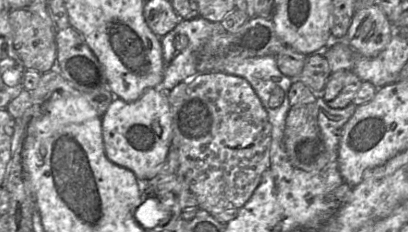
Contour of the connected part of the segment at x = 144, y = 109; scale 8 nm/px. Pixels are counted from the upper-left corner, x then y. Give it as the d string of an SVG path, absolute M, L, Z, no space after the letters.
M154 87L147 89L136 101L126 102L114 97L107 111L101 116L102 136L106 157L114 164L131 170L139 180L141 191L141 181L152 179L160 165L168 155L172 141L172 116L168 101L167 92Z

